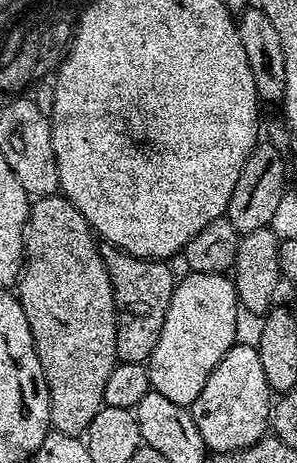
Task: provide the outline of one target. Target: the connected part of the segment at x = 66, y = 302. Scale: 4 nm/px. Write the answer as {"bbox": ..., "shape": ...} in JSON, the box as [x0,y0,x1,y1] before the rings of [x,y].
{"bbox":[17,193,119,436],"shape":[[[56,193],[44,199],[34,200],[30,204],[27,213],[27,230],[23,233],[23,269],[19,272],[17,280],[17,298],[25,317],[29,321],[29,333],[33,333],[33,345],[37,357],[41,361],[41,369],[45,373],[45,381],[49,389],[49,401],[51,402],[51,426],[54,430],[66,435],[82,436],[93,417],[103,408],[103,394],[105,393],[105,381],[109,381],[109,373],[113,373],[119,358],[117,353],[117,308],[113,285],[109,281],[109,273],[103,264],[103,258],[99,252],[100,244],[93,234],[91,227],[85,221],[85,217],[78,209],[67,200],[67,196]]]}

